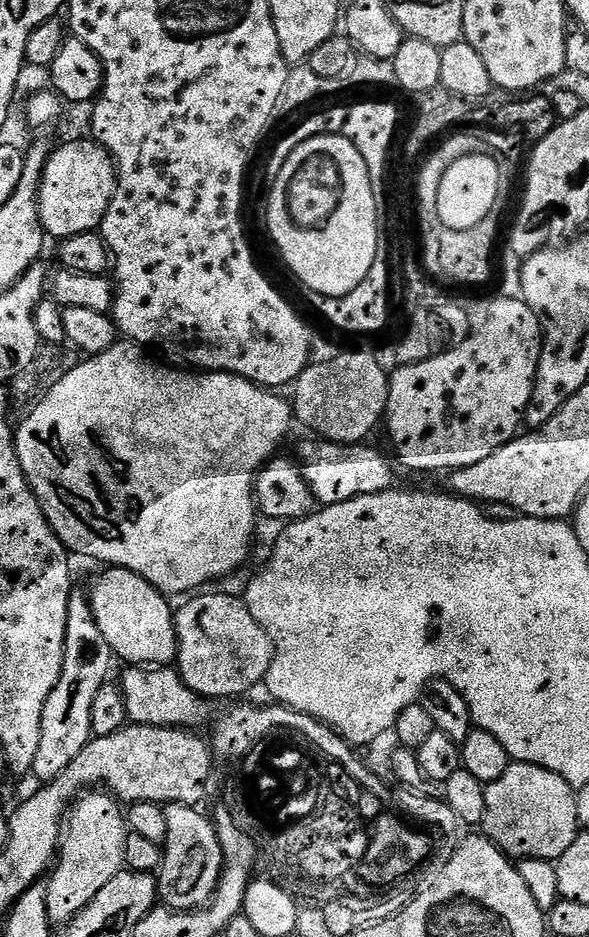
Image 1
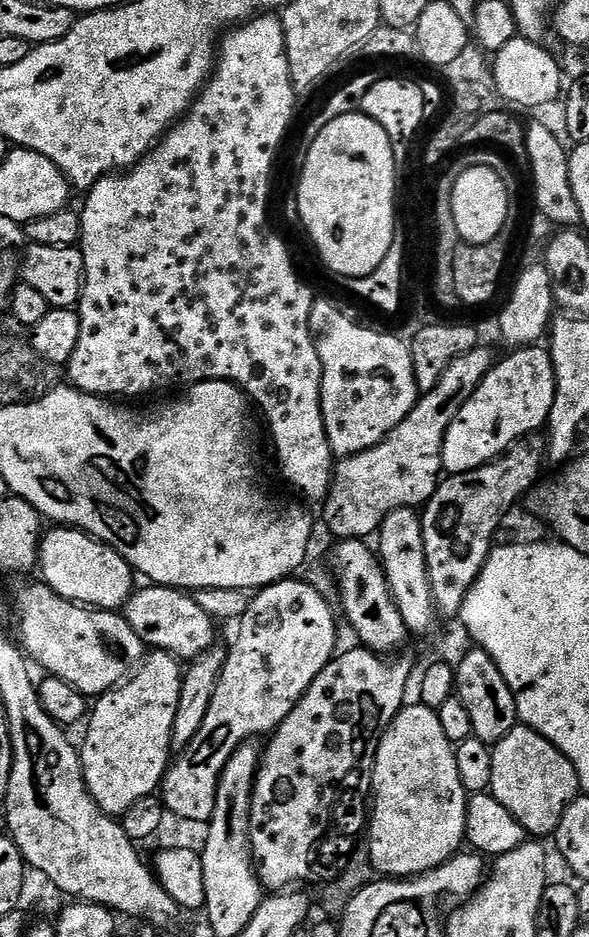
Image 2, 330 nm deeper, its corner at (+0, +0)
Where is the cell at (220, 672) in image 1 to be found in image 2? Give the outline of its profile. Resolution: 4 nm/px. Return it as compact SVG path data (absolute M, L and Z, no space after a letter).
M159 586L144 587L148 588L137 587L128 597L122 614L149 649L169 652L181 662L191 662L217 643L216 624L212 621L211 611L198 606L198 602L187 591Z

